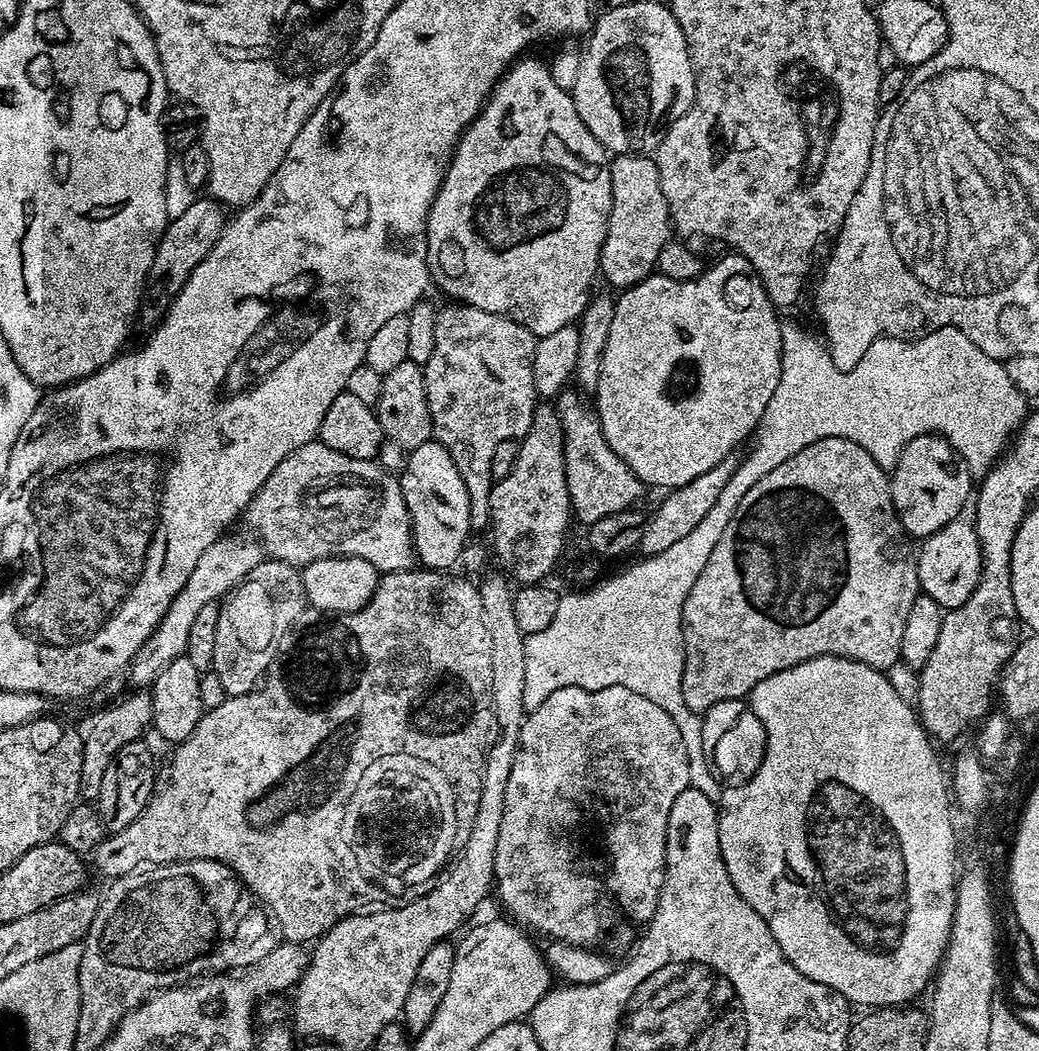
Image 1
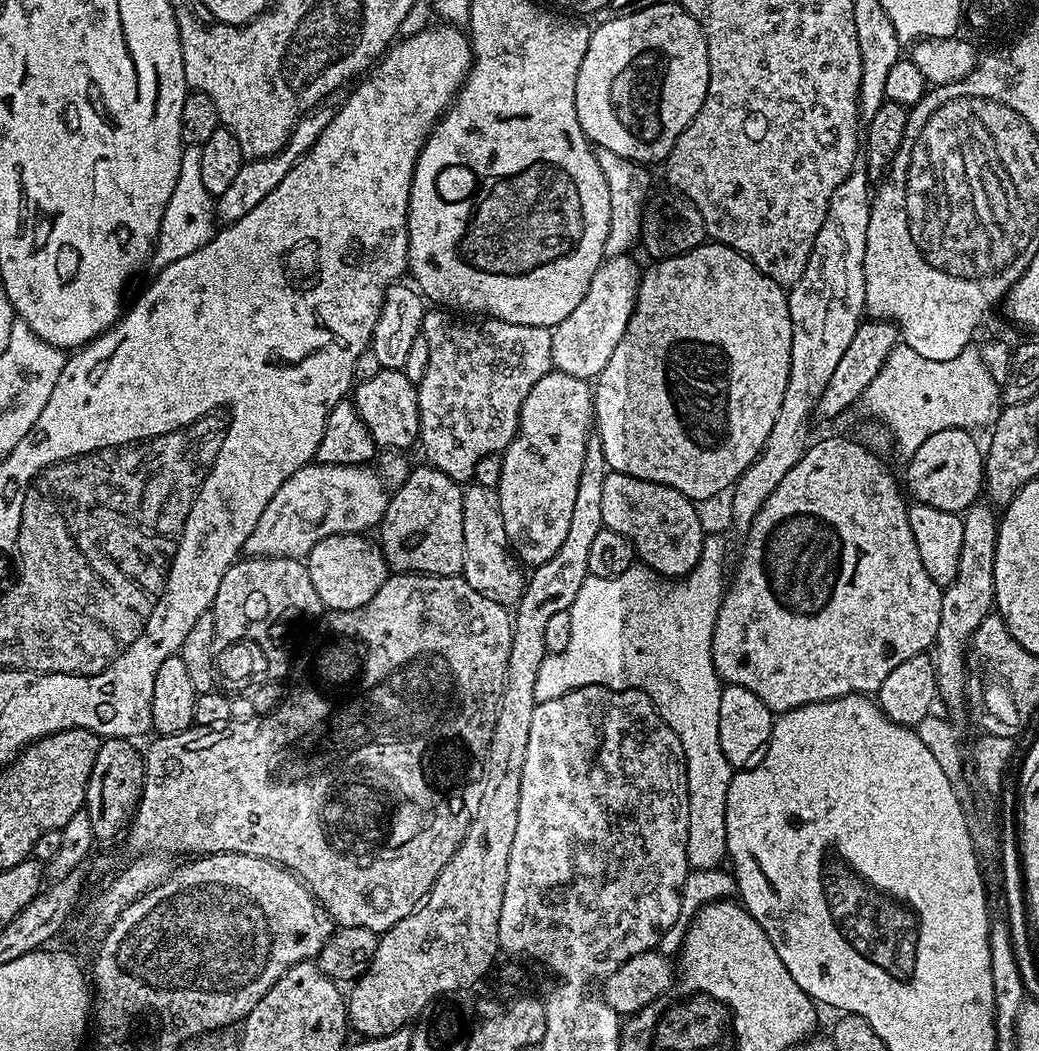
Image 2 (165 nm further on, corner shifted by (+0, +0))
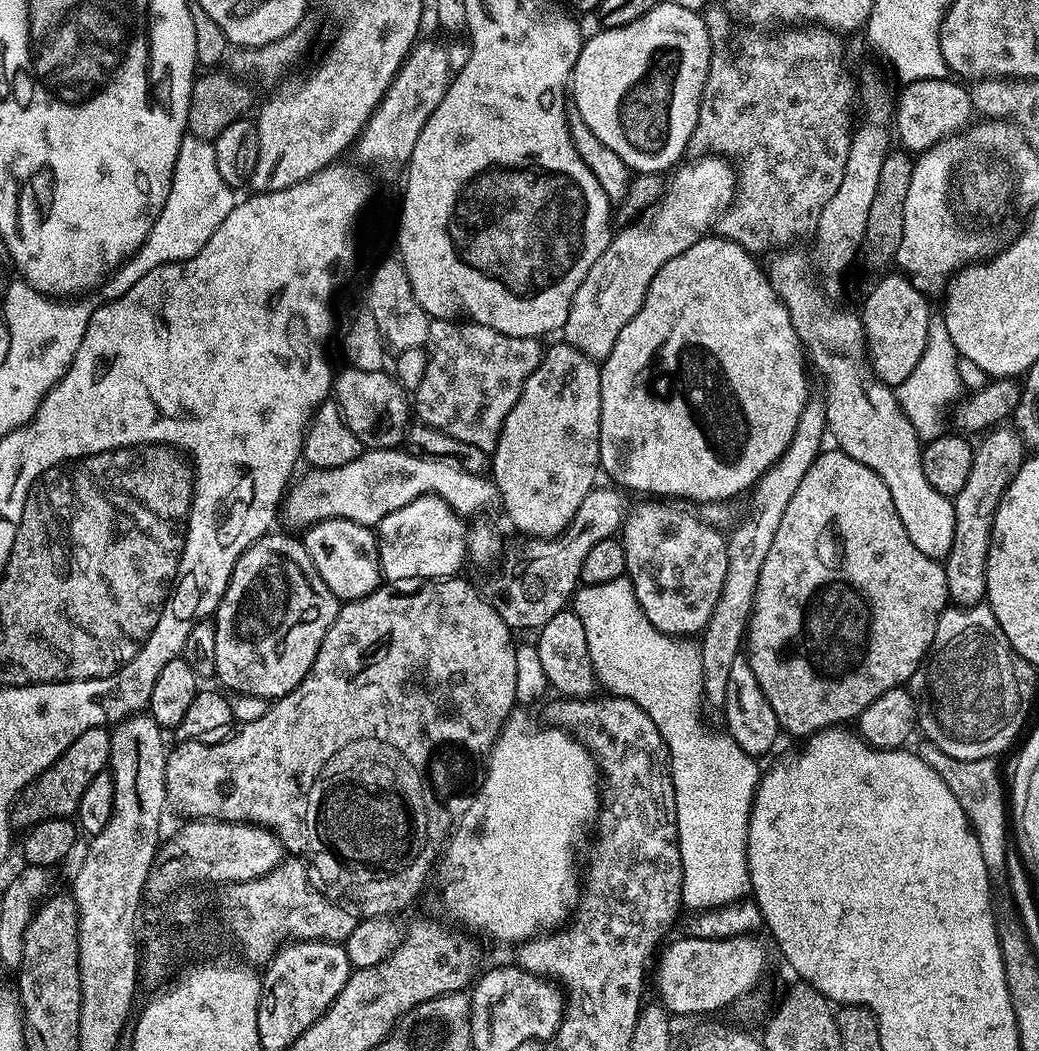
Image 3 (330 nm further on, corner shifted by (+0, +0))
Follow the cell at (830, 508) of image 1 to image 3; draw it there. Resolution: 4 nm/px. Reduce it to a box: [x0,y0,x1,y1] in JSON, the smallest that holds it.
[746,451,950,738]

